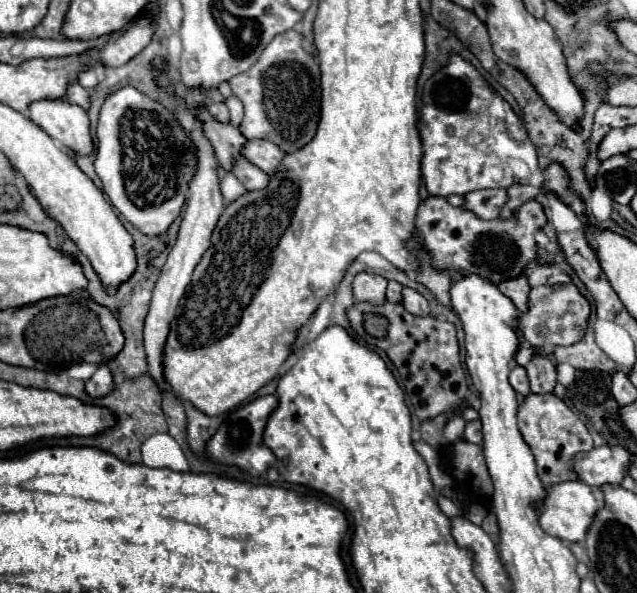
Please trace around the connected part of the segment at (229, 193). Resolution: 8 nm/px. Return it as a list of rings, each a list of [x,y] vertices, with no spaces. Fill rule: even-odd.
[[[226,174],[226,178],[220,182],[220,190],[222,190],[222,196],[226,198],[226,202],[234,202],[234,200],[238,200],[238,196],[244,196],[248,192],[234,174]]]

